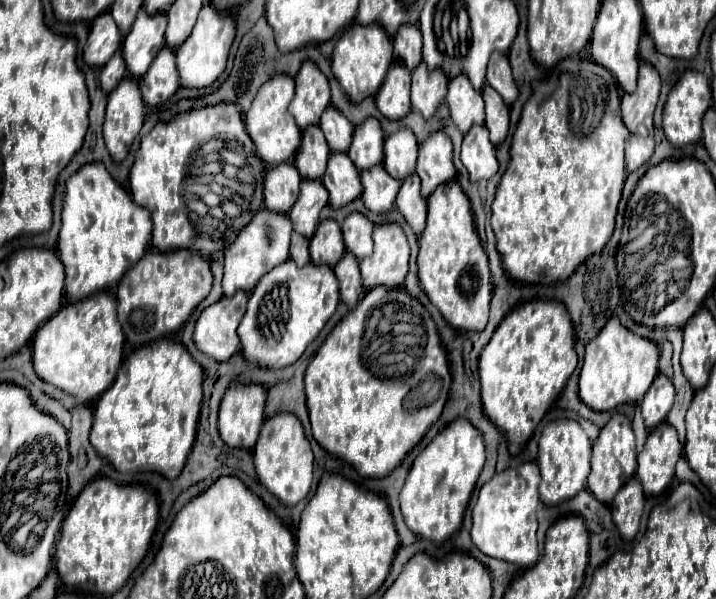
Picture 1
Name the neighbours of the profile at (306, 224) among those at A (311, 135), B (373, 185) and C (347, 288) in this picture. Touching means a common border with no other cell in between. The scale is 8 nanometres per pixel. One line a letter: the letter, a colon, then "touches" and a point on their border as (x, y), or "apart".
A: touches (311, 179)
B: apart
C: apart

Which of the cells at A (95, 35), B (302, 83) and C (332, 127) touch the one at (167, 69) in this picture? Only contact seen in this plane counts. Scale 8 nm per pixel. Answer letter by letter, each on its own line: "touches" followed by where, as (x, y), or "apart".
A: apart
B: apart
C: apart

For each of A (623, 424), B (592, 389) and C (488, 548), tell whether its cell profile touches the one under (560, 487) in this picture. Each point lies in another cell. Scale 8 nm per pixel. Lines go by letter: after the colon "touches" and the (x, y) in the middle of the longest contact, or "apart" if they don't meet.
A: touches (589, 466)
B: apart
C: touches (539, 482)

